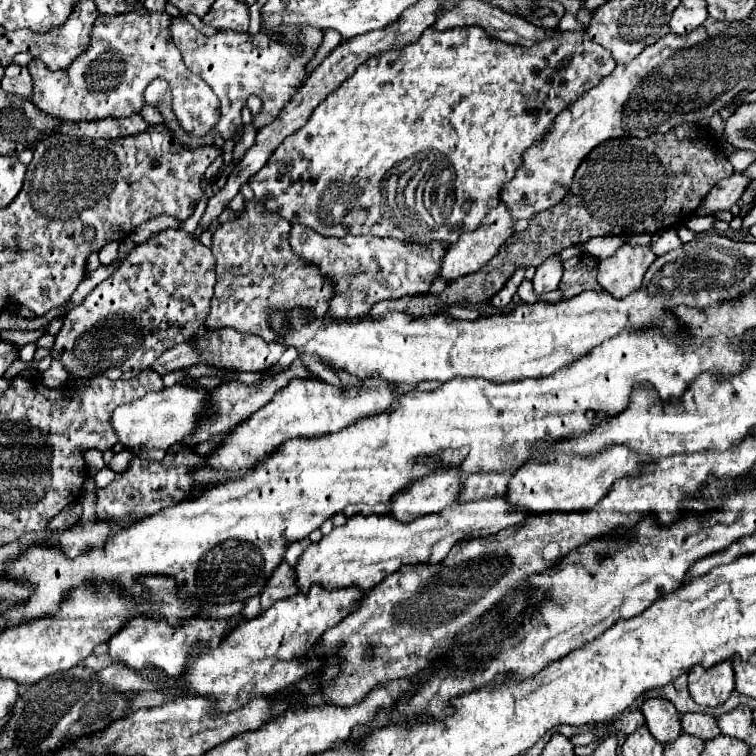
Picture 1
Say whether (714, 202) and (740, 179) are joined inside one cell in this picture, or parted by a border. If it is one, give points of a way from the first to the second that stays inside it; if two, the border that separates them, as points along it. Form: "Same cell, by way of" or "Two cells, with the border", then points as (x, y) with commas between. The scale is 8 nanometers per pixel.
Same cell, by way of (723, 197)

